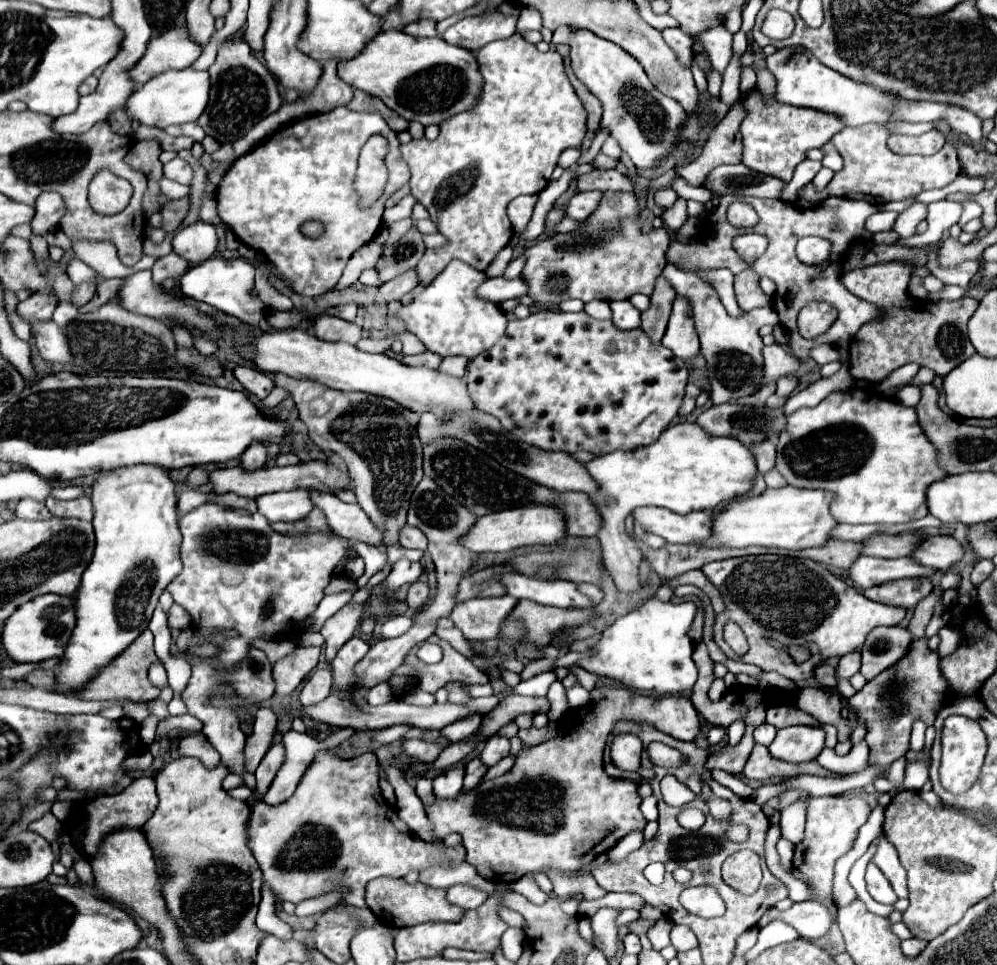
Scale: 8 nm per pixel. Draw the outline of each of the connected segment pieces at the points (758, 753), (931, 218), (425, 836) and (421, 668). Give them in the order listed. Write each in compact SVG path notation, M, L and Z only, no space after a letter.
M756 744L746 766L744 766L744 778L748 780L770 780L770 778L792 778L800 774L814 774L814 776L838 776L830 774L824 770L816 760L806 762L806 764L790 764L790 762L780 762L770 756L766 746Z
M954 200L932 202L932 204L928 204L928 218L926 218L928 220L928 230L922 236L912 236L912 238L908 238L904 242L896 242L896 244L924 246L924 244L940 242L944 232L960 220L960 214L962 214L962 206Z
M382 763L381 767L388 774L390 784L394 786L396 792L396 808L398 808L398 816L410 826L410 830L414 834L418 834L422 840L436 840L436 836L432 834L432 826L428 824L428 816L424 812L424 806L420 802L420 798L416 796L414 788L404 780L401 769L389 763Z
M430 636L426 642L432 642L432 644L438 644L444 652L444 658L438 662L438 664L424 664L416 658L416 650L418 646L414 646L404 664L412 666L416 670L416 676L412 678L412 684L414 688L418 690L424 690L424 692L436 692L438 688L446 686L448 682L454 682L454 680L460 680L460 682L466 682L466 684L486 684L486 674L480 672L468 658L464 658L460 652L456 652L448 642L440 640L438 636Z

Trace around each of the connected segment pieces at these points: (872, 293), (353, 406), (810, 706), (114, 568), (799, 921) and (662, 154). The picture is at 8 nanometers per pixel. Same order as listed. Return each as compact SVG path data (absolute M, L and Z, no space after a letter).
M900 262L876 264L868 268L856 268L844 274L844 286L858 298L876 304L888 322L866 324L850 344L850 374L856 380L882 382L892 370L908 362L930 368L938 376L946 376L960 362L974 356L966 332L970 316L978 308L978 300L964 296L954 302L930 302L908 296L912 268Z
M274 374L276 386L288 390L300 410L310 438L322 450L338 454L352 474L358 504L384 532L386 546L398 546L400 526L406 524L406 510L412 490L422 480L422 442L418 438L420 416L390 398L366 392L342 392L312 380L296 380Z
M802 688L796 696L796 706L824 724L838 728L838 742L850 740L852 720L840 714L840 694L826 688Z
M136 464L102 472L92 486L90 500L94 506L92 526L96 532L94 558L86 568L82 584L76 592L76 630L72 632L62 662L56 668L56 684L62 690L70 692L84 686L84 682L88 682L88 678L92 678L92 674L96 674L100 666L106 666L106 662L116 658L116 654L122 654L122 650L146 630L160 594L164 592L168 582L172 582L172 578L182 570L182 534L178 530L176 484L170 478L170 470L154 464Z
M806 900L806 902L792 904L792 908L788 908L786 912L770 908L760 918L760 926L770 924L772 920L782 920L782 922L790 924L802 938L816 940L816 938L828 934L834 914L830 912L830 908L826 904L822 904L818 900Z
M560 26L554 32L552 42L570 46L570 60L576 78L584 82L604 106L600 126L610 128L612 138L618 140L620 148L630 156L634 166L642 172L660 168L662 162L678 148L680 130L686 122L684 108L680 108L676 100L660 94L636 58L614 42L588 30L570 30L568 26Z

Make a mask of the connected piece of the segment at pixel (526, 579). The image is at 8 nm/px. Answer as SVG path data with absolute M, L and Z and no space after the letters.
M508 574L504 576L502 584L506 586L508 594L514 598L528 598L536 600L540 604L548 606L558 606L558 608L570 608L570 606L588 606L592 608L592 600L586 598L576 590L576 584L556 580L556 582L546 582L538 580L534 576L524 576L524 574Z

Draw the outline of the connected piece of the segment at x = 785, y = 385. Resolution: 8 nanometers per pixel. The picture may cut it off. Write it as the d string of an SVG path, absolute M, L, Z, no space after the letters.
M784 376L778 380L778 396L790 396L794 392L794 388L798 386L798 376Z

